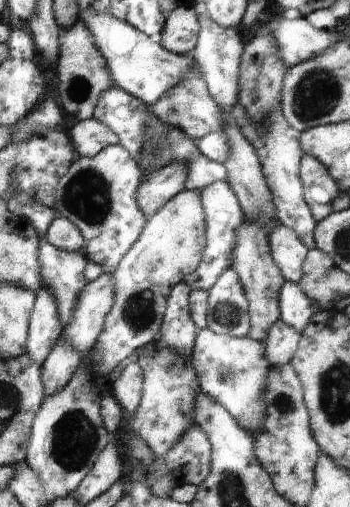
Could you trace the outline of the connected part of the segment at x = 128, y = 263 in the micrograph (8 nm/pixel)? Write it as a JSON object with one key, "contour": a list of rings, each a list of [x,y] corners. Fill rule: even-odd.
{"contour":[[[198,190],[180,191],[148,219],[139,242],[110,273],[114,303],[91,350],[96,371],[102,377],[113,378],[138,351],[157,341],[171,292],[202,259],[206,250],[206,232],[207,219]]]}

